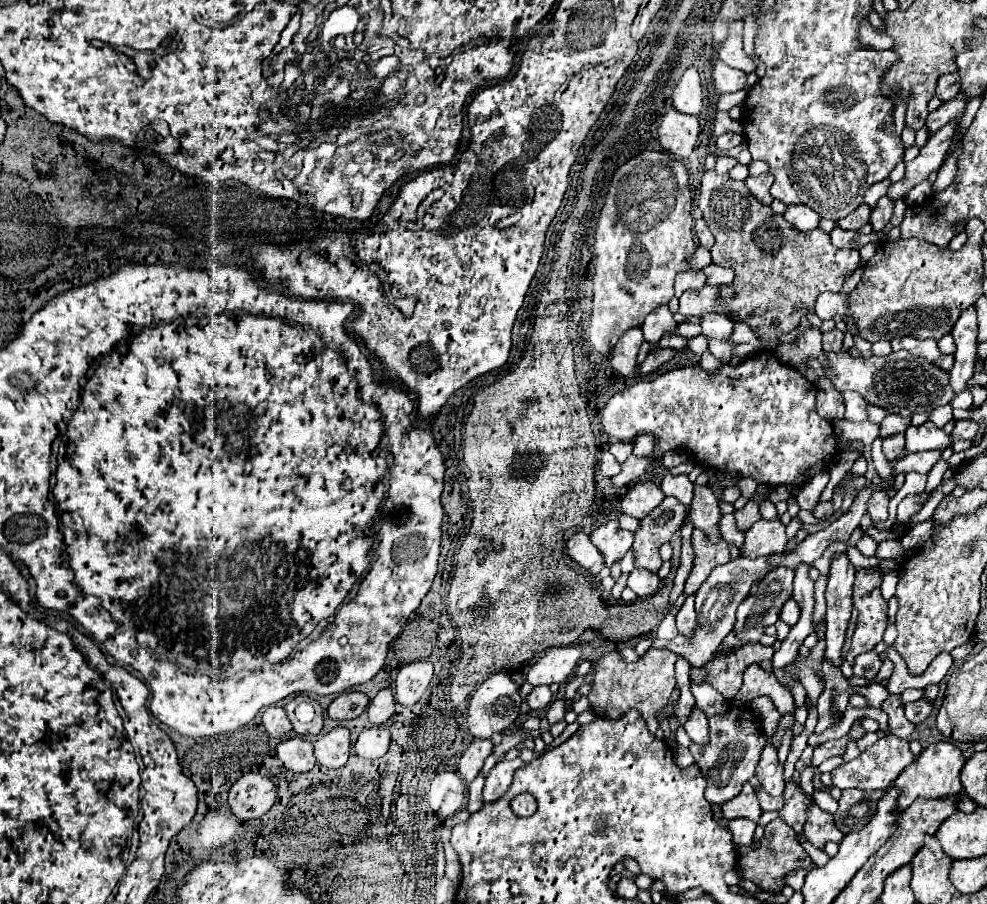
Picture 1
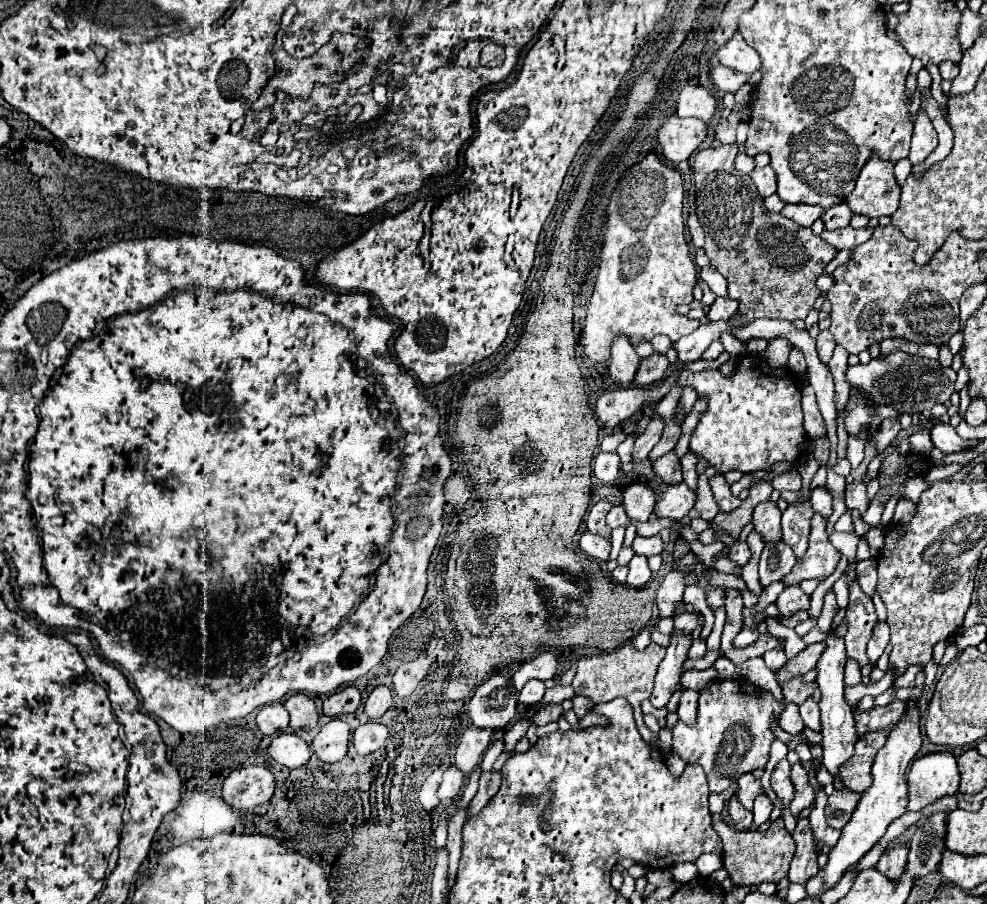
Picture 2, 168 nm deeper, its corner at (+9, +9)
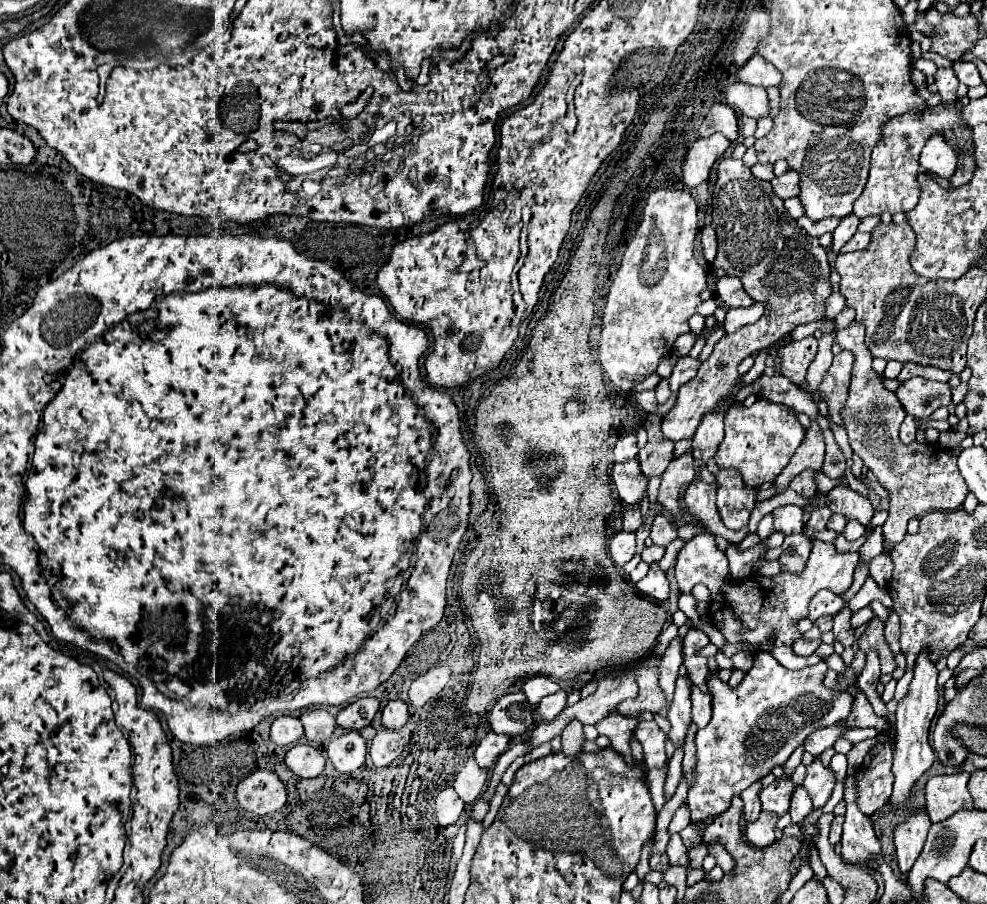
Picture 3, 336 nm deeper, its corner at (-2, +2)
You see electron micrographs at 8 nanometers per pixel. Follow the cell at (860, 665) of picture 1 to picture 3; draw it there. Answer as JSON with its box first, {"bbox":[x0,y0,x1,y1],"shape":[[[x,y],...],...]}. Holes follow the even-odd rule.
{"bbox":[885,611,899,653],"shape":[[[889,611],[889,619],[885,621],[885,641],[893,653],[899,653],[899,617],[895,611]]]}

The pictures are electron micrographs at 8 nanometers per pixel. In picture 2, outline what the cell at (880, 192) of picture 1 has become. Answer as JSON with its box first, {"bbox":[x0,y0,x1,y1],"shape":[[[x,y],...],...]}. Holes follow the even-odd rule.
{"bbox":[846,156,900,218],"shape":[[[870,156],[856,179],[854,190],[846,197],[846,204],[854,214],[868,218],[892,216],[898,210],[900,186],[894,176],[894,162]]]}

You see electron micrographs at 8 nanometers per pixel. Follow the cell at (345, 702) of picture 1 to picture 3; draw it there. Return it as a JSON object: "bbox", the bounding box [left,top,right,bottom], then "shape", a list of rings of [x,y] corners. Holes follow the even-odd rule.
{"bbox":[337,697,379,729],"shape":[[[371,697],[357,699],[337,715],[337,725],[345,727],[345,729],[367,727],[373,721],[377,709],[379,709],[379,701],[377,699],[371,699]]]}

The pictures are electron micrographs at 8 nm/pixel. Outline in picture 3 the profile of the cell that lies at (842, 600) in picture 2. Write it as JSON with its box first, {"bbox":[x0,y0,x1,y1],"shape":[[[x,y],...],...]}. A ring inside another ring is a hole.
{"bbox":[851,607,874,629],"shape":[[[869,607],[863,608],[863,609],[859,610],[858,612],[853,613],[852,617],[851,617],[852,628],[855,629],[855,628],[867,623],[868,621],[871,620],[873,615],[874,615],[874,612]]]}

